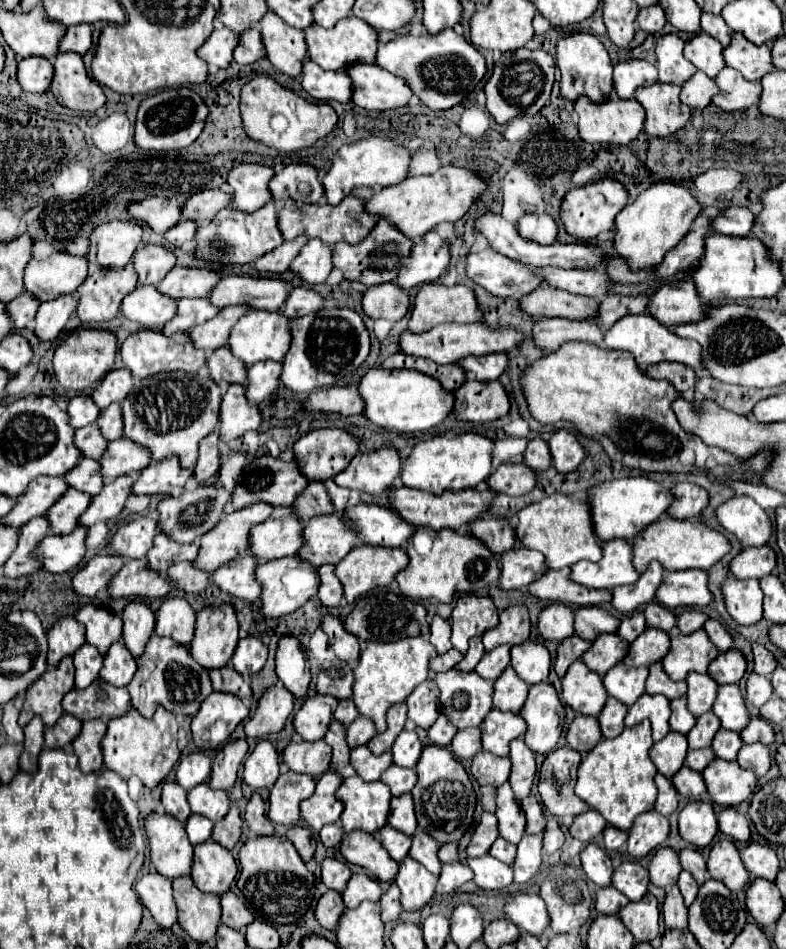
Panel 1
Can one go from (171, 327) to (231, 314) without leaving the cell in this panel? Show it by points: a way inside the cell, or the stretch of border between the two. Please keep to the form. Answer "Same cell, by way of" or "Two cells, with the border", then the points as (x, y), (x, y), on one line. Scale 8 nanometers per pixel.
Two cells, with the border (188, 333), (188, 331), (191, 328), (204, 324), (205, 322), (211, 320), (211, 318), (214, 318), (220, 312), (220, 309)

